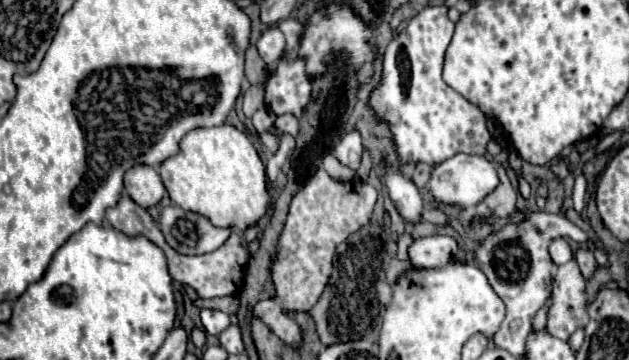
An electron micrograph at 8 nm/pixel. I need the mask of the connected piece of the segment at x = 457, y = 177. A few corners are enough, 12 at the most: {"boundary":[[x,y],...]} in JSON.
{"boundary":[[454,154],[434,166],[436,202],[474,208],[498,186],[486,156]]}

